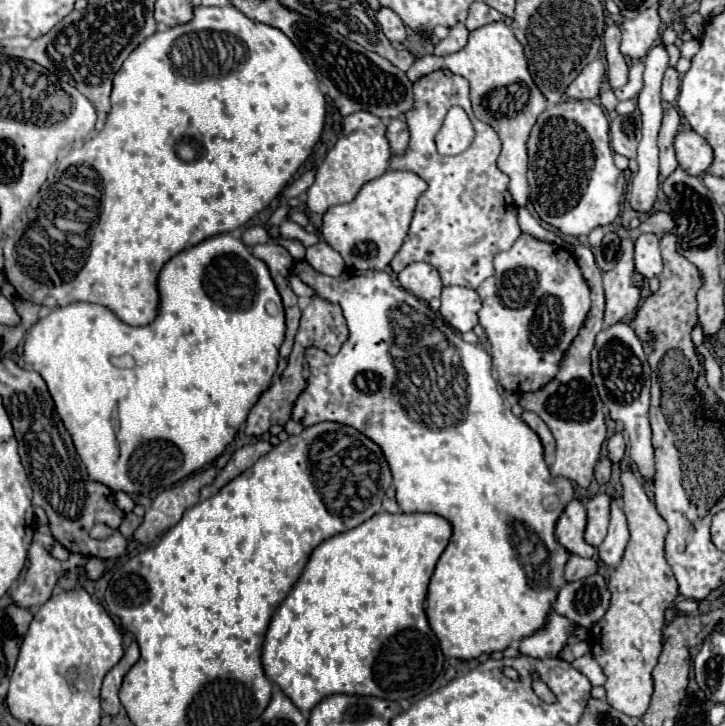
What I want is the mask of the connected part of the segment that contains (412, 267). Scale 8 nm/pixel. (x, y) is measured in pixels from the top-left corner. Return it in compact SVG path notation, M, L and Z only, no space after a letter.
M413 262L407 268L403 268L397 274L399 284L409 290L411 294L415 294L419 300L429 302L431 298L439 298L441 296L441 278L439 272L427 264L427 262Z

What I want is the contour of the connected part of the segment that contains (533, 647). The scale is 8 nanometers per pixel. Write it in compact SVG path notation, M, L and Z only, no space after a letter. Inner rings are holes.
M553 612L539 632L521 640L519 650L531 658L561 658L571 638L575 638L575 622Z

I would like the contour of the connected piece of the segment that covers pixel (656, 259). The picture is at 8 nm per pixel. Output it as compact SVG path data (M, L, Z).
M639 234L635 240L635 268L641 276L653 278L663 270L659 238L655 234Z

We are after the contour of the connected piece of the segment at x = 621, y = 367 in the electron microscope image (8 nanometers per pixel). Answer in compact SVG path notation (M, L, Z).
M617 322L603 328L597 336L595 348L591 352L593 380L599 390L601 400L607 404L611 418L623 422L625 434L629 438L629 456L637 464L641 476L647 482L655 478L655 454L651 446L651 426L647 420L649 412L649 388L651 388L651 368L647 364L647 354L641 340L635 336L627 322Z

